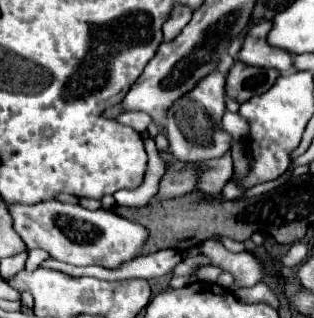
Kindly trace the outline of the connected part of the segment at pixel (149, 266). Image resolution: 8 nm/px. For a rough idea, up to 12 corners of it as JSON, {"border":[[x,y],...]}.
{"border":[[173,249],[135,257],[117,269],[75,267],[47,259],[43,267],[97,279],[153,279],[183,261]]}

